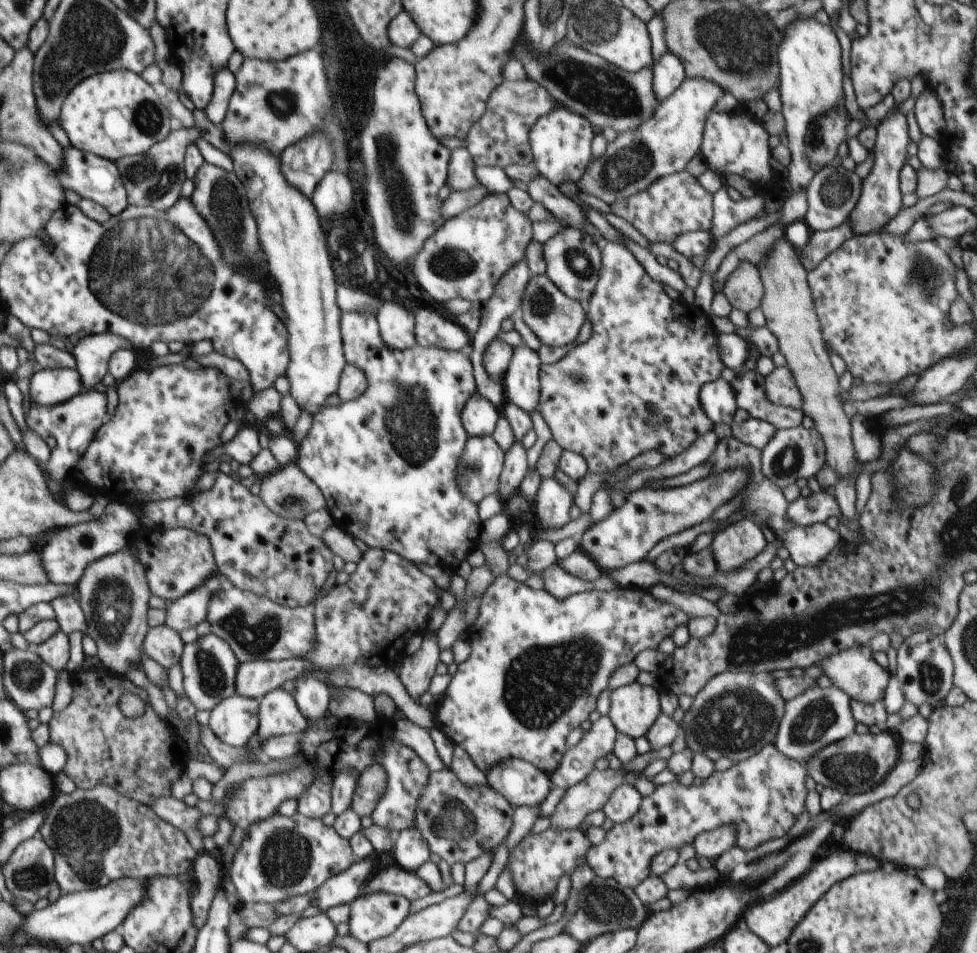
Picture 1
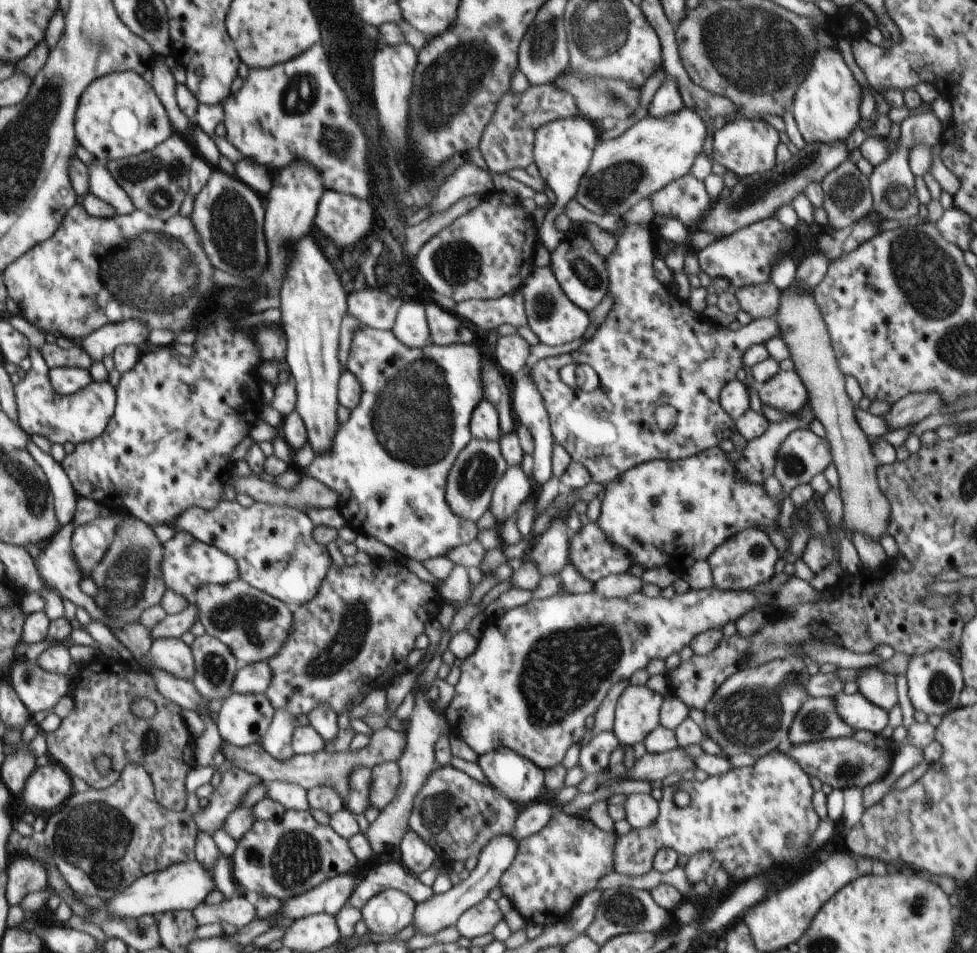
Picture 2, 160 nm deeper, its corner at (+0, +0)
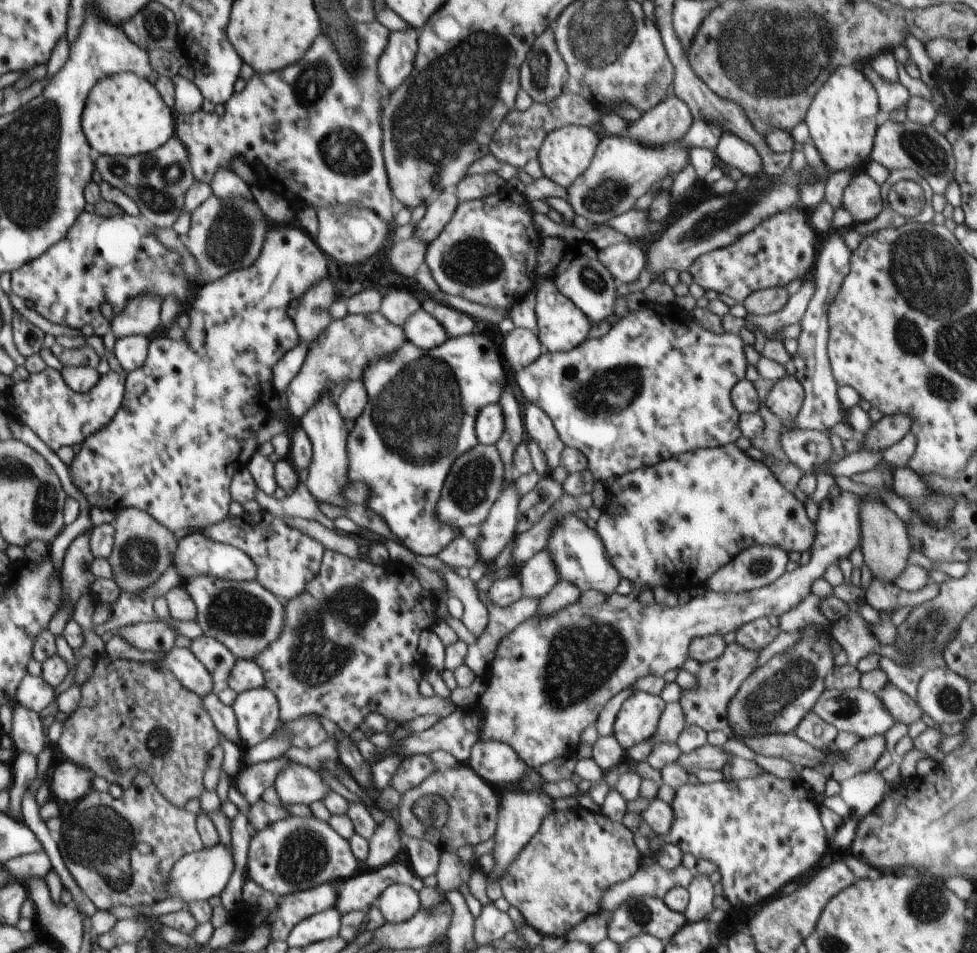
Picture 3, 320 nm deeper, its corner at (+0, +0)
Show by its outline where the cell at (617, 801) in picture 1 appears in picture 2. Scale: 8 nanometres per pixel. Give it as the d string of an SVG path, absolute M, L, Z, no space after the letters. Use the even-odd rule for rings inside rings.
M629 794L623 805L626 809L626 820L634 829L653 825L659 815L659 802L651 794Z

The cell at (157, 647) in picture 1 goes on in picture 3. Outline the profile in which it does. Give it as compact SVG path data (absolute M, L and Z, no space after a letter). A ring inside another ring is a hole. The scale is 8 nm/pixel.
M174 646L167 652L166 658L158 664L168 667L190 692L199 694L201 697L214 693L212 675L190 649Z

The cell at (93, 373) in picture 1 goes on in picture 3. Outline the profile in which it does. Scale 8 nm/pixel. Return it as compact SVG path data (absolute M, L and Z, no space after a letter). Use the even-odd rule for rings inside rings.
M142 293L125 304L125 307L120 313L115 314L111 320L111 328L114 331L116 338L130 335L150 336L156 330L160 329L160 307L163 299L156 294Z

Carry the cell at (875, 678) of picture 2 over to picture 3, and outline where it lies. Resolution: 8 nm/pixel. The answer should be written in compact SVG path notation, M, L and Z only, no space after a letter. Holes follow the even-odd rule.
M890 682L885 685L878 696L890 711L895 722L901 722L908 726L912 722L920 720L920 716L924 715L923 710L914 699Z

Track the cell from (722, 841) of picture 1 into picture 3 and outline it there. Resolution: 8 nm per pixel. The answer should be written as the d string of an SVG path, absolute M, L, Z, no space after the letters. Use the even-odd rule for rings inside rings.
M695 874L690 886L689 903L683 912L688 923L697 923L698 921L708 920L708 914L714 910L712 900L714 900L713 884L708 876Z

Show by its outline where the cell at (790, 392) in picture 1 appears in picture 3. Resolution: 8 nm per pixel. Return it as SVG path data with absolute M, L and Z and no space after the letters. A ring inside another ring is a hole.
M786 375L767 396L766 405L781 420L795 420L800 412L805 392L795 376Z

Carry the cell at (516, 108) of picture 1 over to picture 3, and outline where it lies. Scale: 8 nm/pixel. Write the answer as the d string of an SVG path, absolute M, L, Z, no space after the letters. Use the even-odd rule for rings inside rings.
M565 89L552 102L534 103L524 112L512 109L494 133L492 142L488 146L489 152L502 162L524 168L529 160L538 156L539 148L550 131L568 125L596 126L600 122L600 115L601 110L597 106L588 102L583 96Z

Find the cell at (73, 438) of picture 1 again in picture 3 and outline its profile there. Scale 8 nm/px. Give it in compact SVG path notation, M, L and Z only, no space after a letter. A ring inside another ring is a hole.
M48 367L38 374L14 383L7 391L9 417L29 426L50 450L72 447L83 443L88 436L103 429L122 406L127 372L109 371L101 375L94 388L88 392L74 392L62 378L61 372Z

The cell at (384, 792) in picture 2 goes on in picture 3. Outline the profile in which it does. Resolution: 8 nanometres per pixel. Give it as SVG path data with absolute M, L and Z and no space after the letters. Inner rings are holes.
M410 755L402 761L400 768L393 774L390 785L398 790L402 796L407 790L426 780L439 767L441 765L433 762L429 755Z

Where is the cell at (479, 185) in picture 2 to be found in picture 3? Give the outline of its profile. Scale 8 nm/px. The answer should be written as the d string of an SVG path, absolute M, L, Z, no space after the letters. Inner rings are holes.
M444 189L427 206L424 217L417 222L413 236L428 246L450 222L459 203L455 190Z

